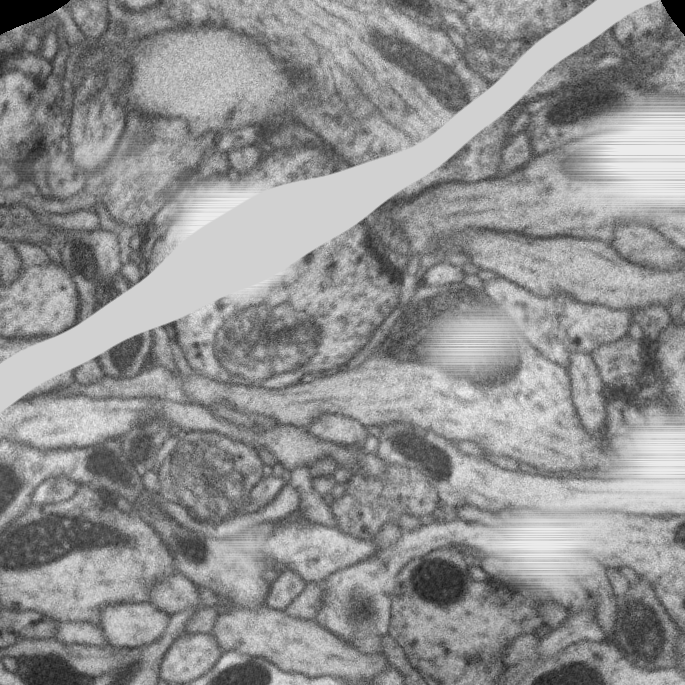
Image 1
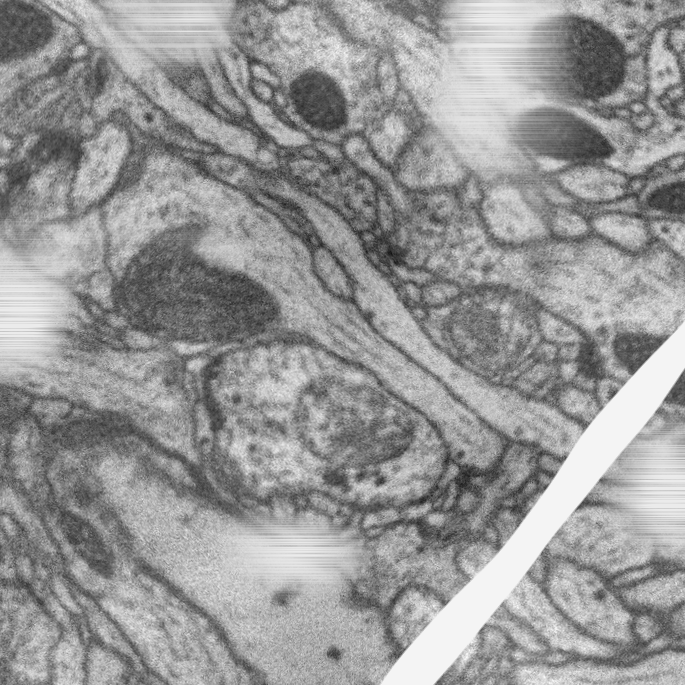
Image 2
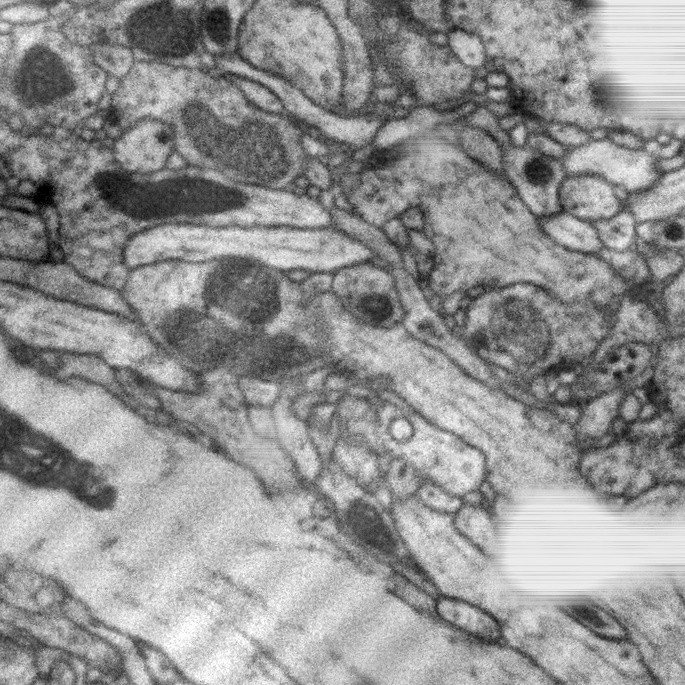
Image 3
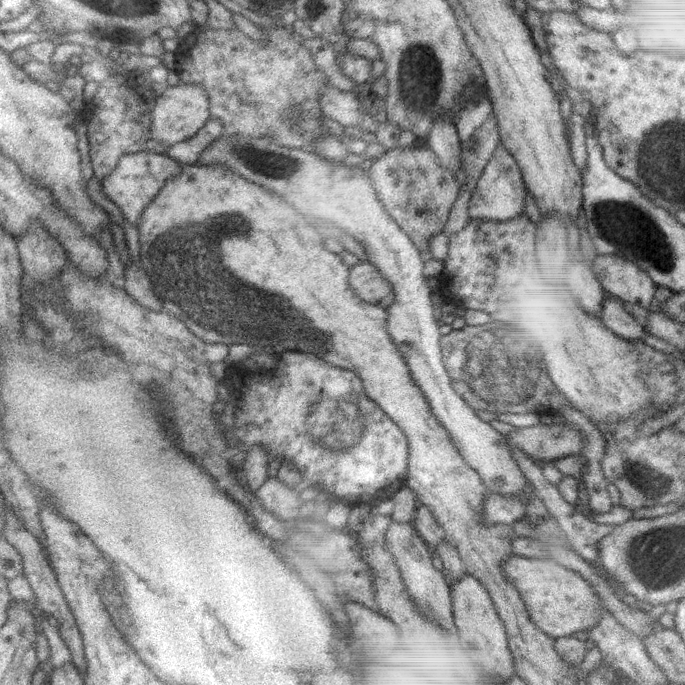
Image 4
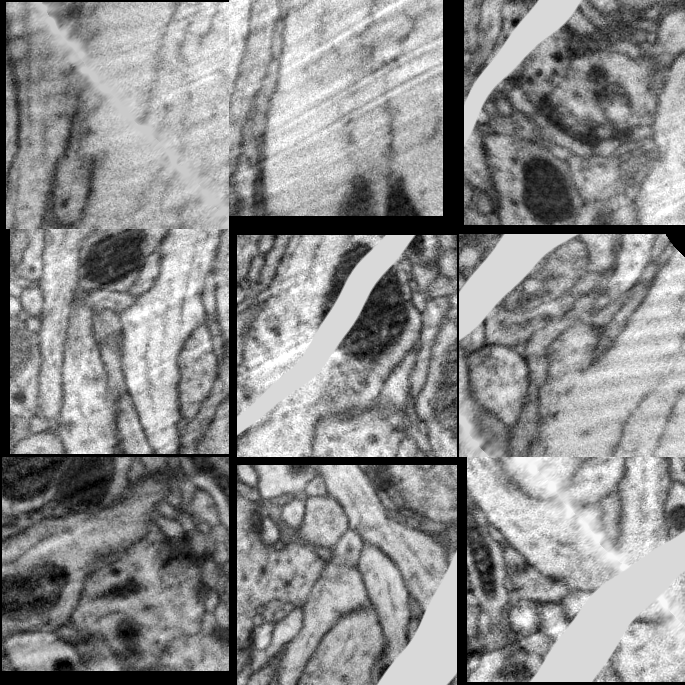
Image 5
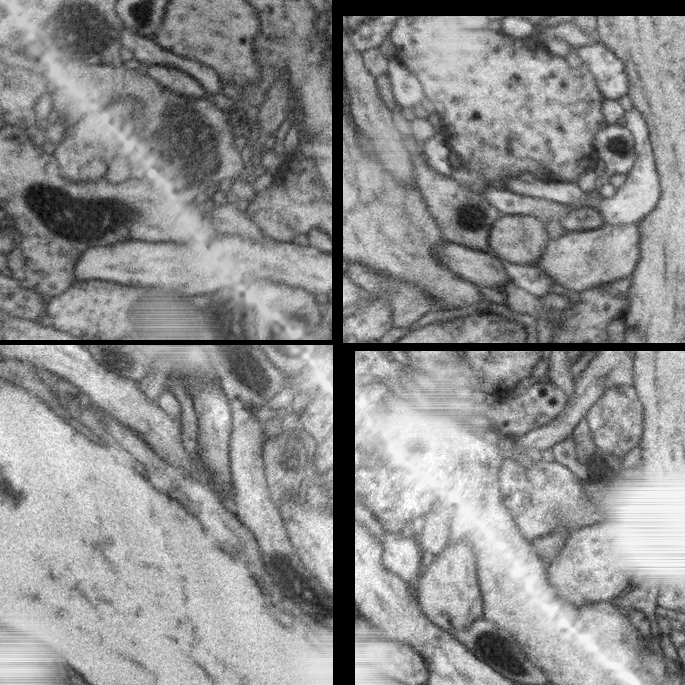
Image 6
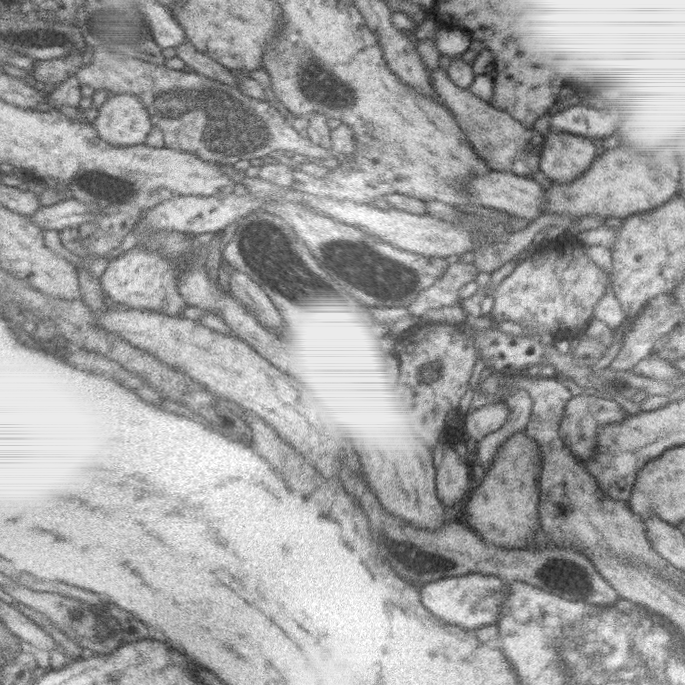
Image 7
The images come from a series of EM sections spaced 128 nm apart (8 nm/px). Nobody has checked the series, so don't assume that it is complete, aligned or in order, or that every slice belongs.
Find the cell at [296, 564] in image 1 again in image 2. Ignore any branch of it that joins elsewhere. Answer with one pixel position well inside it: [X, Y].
[354, 148]

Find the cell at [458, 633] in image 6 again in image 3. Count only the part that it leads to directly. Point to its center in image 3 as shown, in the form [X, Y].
[597, 620]

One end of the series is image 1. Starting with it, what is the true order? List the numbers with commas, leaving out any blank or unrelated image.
1, 2, 4, 3, 6, 7, 5

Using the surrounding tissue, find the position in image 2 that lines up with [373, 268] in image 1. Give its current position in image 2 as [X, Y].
[211, 404]

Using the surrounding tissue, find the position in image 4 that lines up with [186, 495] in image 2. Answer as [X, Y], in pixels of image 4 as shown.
[163, 469]

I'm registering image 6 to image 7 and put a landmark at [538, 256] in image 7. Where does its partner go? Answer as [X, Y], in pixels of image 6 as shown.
[460, 312]

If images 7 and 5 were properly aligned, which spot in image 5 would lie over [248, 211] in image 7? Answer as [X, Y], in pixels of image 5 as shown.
[85, 283]

